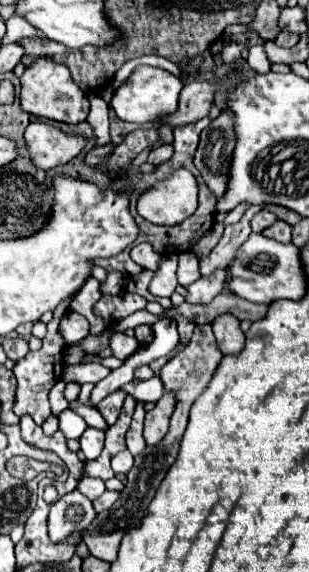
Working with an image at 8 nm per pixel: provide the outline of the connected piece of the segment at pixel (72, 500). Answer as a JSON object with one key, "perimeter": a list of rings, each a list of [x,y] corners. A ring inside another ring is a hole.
{"perimeter":[[[74,490],[70,494],[64,494],[50,508],[50,516],[48,516],[48,534],[50,534],[50,540],[58,542],[58,540],[64,540],[66,536],[70,536],[70,532],[84,532],[90,526],[90,522],[94,520],[94,516],[96,516],[96,512],[92,508],[92,502],[84,494],[80,494],[78,490]],[[70,504],[80,504],[84,508],[84,516],[82,516],[80,522],[68,522],[64,518],[64,512],[66,512],[66,508]]]}

